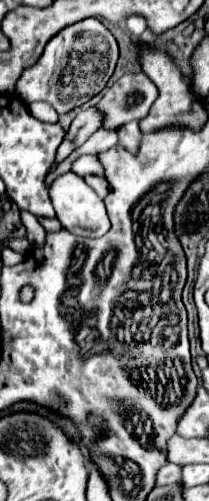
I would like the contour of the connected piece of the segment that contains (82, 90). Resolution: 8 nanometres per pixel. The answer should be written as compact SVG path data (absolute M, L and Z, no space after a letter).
M87 17L83 21L77 21L65 29L61 29L53 39L47 43L47 53L55 53L55 71L49 79L49 95L47 103L53 105L53 109L63 115L73 111L75 107L85 105L91 101L97 93L101 93L113 75L119 47L113 37L113 33L95 17Z

